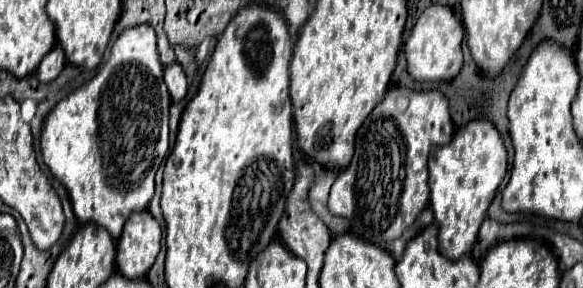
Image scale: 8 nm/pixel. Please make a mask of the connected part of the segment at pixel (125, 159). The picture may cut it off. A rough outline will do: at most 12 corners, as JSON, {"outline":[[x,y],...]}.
{"outline":[[147,24],[55,104],[41,156],[79,222],[121,236],[169,150]]}

